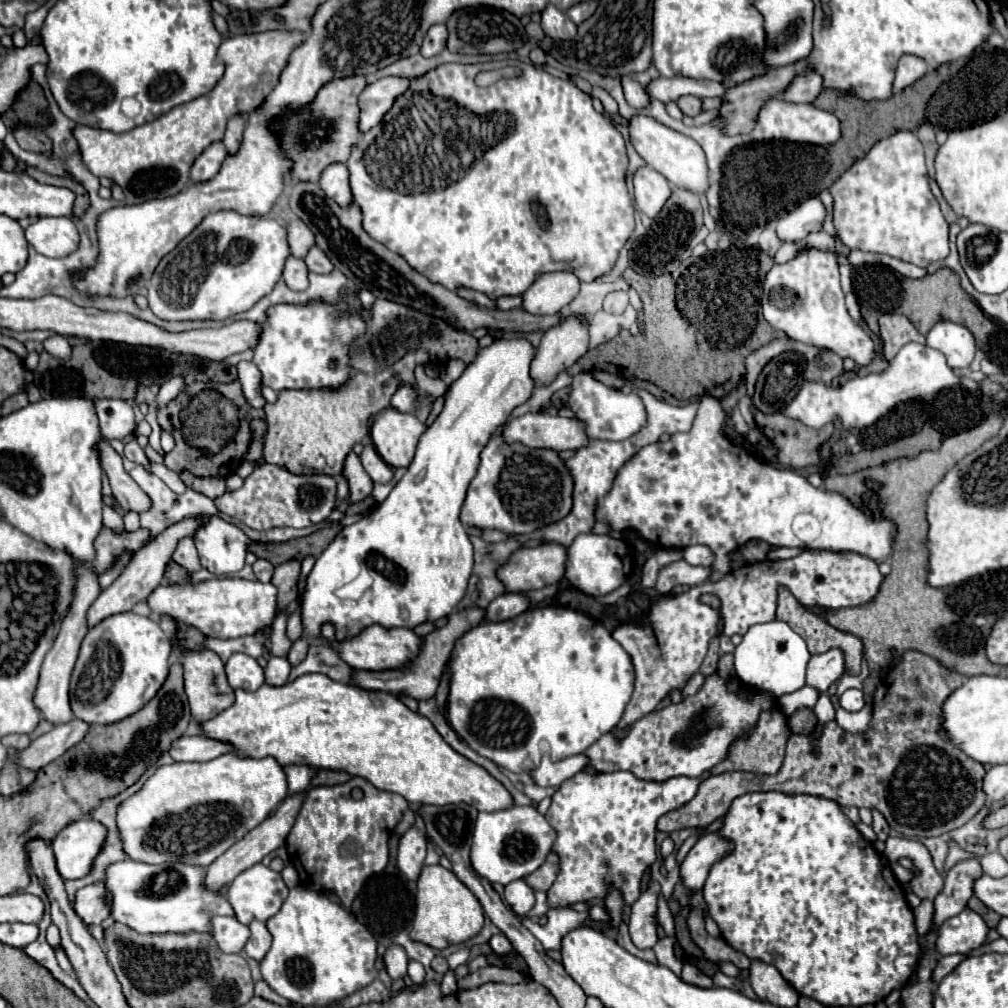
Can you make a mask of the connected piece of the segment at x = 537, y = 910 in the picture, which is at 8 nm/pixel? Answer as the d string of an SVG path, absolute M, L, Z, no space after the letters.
M536 892L536 906L530 910L530 916L544 916L550 910L546 904L546 892Z

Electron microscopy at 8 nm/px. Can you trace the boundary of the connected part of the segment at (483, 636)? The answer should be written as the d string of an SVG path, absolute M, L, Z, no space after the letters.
M534 606L524 614L506 622L480 622L476 628L466 632L456 642L450 660L450 670L452 670L452 678L450 678L450 696L448 696L448 710L446 710L446 718L450 726L472 750L494 760L498 766L510 772L532 772L540 764L542 754L546 752L554 762L572 754L582 754L586 748L590 748L590 744L594 744L594 740L598 740L602 734L616 728L634 690L634 666L628 652L610 636L610 632L600 622L594 624L592 618L562 606Z

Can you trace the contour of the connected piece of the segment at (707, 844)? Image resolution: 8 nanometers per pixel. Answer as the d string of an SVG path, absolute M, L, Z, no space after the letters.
M710 832L702 836L682 862L680 874L684 884L690 890L702 888L712 864L722 860L722 856L730 854L732 850L734 850L734 844L730 844L730 840L726 840L720 832Z

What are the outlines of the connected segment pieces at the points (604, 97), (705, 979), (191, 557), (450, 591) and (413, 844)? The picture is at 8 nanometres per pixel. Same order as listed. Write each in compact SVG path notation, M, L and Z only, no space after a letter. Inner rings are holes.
M594 88L592 96L598 98L598 100L604 104L604 110L606 110L608 114L616 114L616 112L618 112L618 104L616 104L616 100L614 100L606 90L602 90L602 88Z
M684 964L684 970L682 970L682 980L688 982L688 984L694 984L694 986L700 986L700 988L712 988L712 978L702 974L696 966L692 964Z
M182 538L172 554L172 560L184 568L188 574L194 574L198 572L202 566L200 566L200 560L198 560L198 552L196 552L196 546L194 546L194 540L192 538Z
M518 338L518 340L494 340L488 348L482 348L482 350L478 352L476 360L474 360L472 364L468 364L468 368L464 370L464 374L448 388L448 392L444 394L444 398L446 398L444 410L440 412L440 416L434 420L434 424L432 424L432 426L424 432L424 436L420 438L416 456L414 456L412 464L408 466L404 478L394 486L394 490L390 492L390 496L388 496L376 510L372 510L368 516L360 518L356 524L344 526L344 528L338 532L338 536L330 542L330 546L316 558L316 564L314 564L312 572L308 574L304 592L302 592L302 596L300 596L300 616L302 616L302 628L304 628L304 630L302 630L302 636L312 636L312 638L318 638L318 640L320 640L320 638L322 638L322 632L320 632L322 624L332 624L332 626L336 628L336 640L348 640L348 638L358 636L364 628L368 628L368 626L372 626L372 624L380 624L380 626L384 626L384 628L398 628L398 626L416 628L418 624L436 622L438 618L444 618L444 616L448 616L450 612L454 612L454 608L460 604L460 600L462 600L464 594L466 594L466 586L468 586L468 578L470 578L472 562L474 562L474 560L472 560L472 542L470 542L470 538L468 538L468 534L466 534L466 530L464 530L464 526L462 526L462 522L460 522L460 518L458 518L458 516L460 516L460 508L462 508L462 502L464 502L464 498L466 498L468 484L470 484L470 480L474 478L474 474L476 474L476 470L478 470L478 460L480 460L482 448L488 444L488 440L490 440L490 436L496 432L496 428L508 420L510 412L512 412L518 404L526 402L526 400L530 398L532 390L534 390L534 380L530 378L530 362L532 362L532 358L534 358L534 348L532 348L530 342L526 342L526 340L522 340L522 338ZM362 562L372 570L374 584L362 594L360 600L340 600L340 598L336 598L336 596L334 596L334 590L340 588L340 586L344 586L346 582L352 582L352 580L360 574L360 564L362 564ZM400 608L406 608L406 610L408 610L408 614L410 614L408 620L402 620L402 618L400 618Z
M416 818L416 824L402 836L400 848L398 848L398 868L408 880L414 880L414 882L418 880L426 858L426 852L424 852L426 846L420 846L420 842L426 844L426 830L424 830L422 818Z

